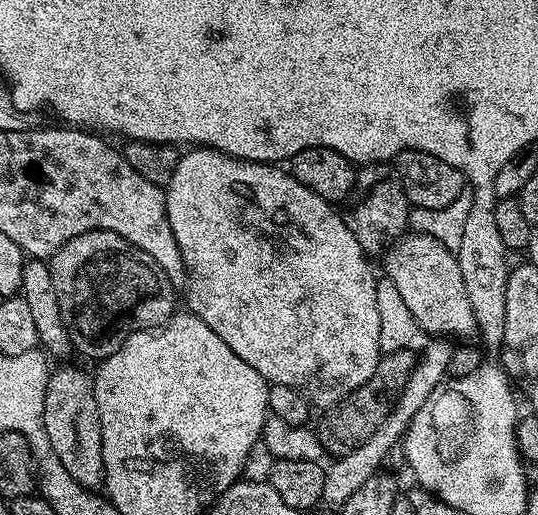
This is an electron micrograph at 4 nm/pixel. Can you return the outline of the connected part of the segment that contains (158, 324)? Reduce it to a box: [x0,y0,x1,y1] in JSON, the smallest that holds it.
[48,230,175,362]

